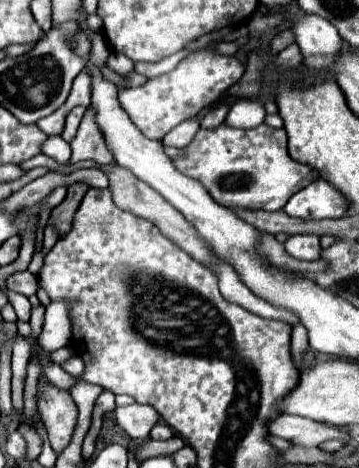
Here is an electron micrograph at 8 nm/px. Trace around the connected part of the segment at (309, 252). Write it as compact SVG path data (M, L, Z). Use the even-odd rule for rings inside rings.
M290 235L284 243L288 255L302 259L302 261L316 261L320 259L320 237L318 235Z

